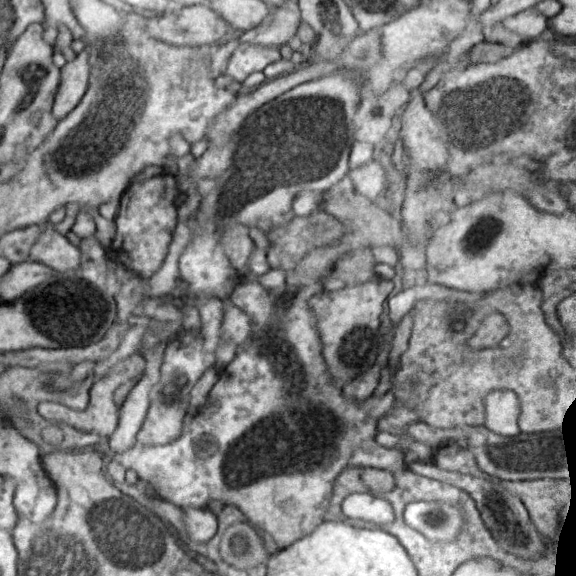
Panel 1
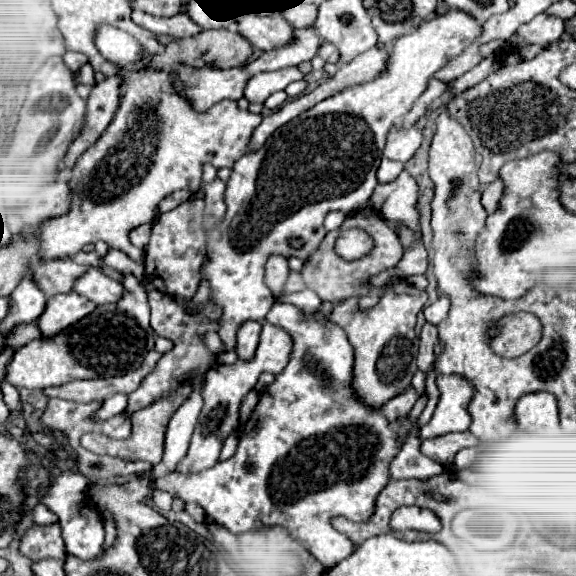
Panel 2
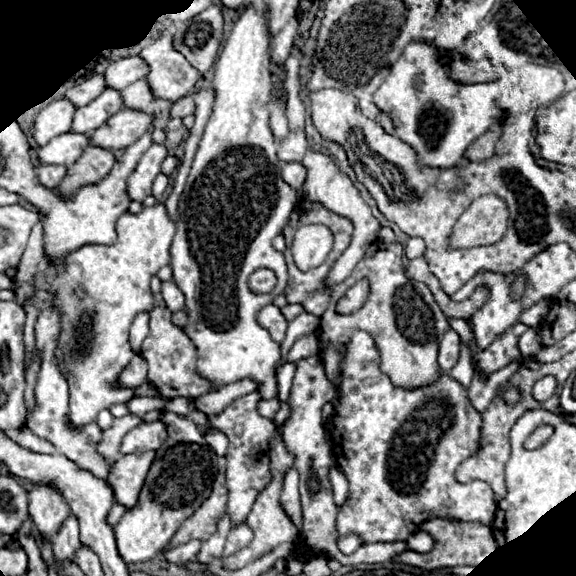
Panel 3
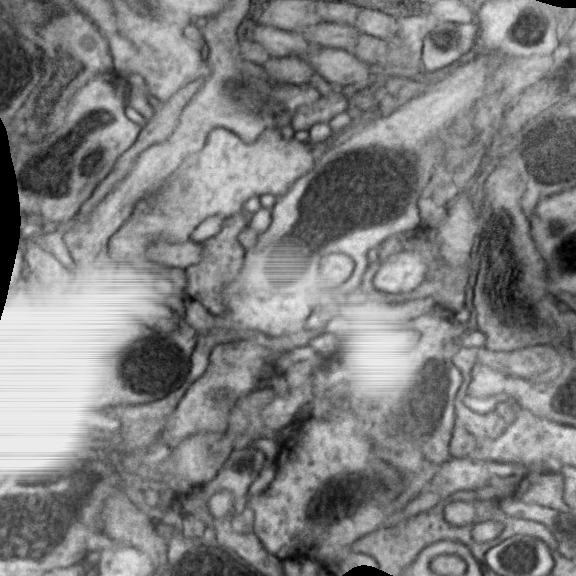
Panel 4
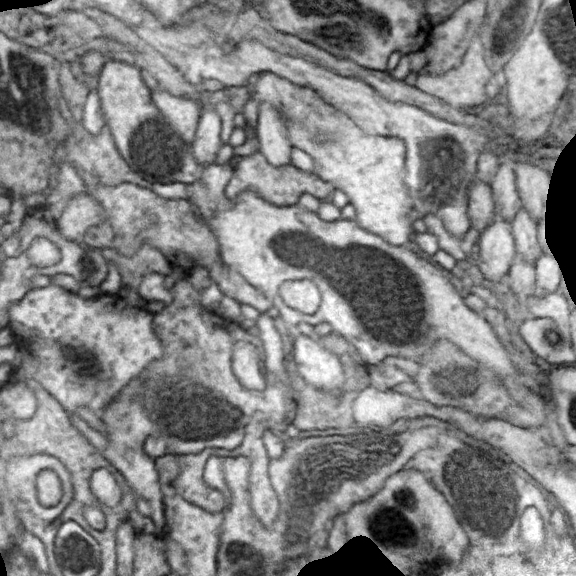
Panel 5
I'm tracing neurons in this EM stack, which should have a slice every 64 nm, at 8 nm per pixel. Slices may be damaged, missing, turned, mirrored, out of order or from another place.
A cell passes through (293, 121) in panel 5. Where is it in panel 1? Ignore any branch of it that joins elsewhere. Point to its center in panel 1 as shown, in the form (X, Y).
(135, 82)

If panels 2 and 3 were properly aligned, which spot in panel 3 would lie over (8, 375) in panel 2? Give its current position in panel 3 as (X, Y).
(120, 563)

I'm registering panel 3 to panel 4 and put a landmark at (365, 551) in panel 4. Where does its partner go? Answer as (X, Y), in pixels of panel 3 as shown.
(465, 479)

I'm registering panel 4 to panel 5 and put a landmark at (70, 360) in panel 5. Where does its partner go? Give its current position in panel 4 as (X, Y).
(331, 509)

